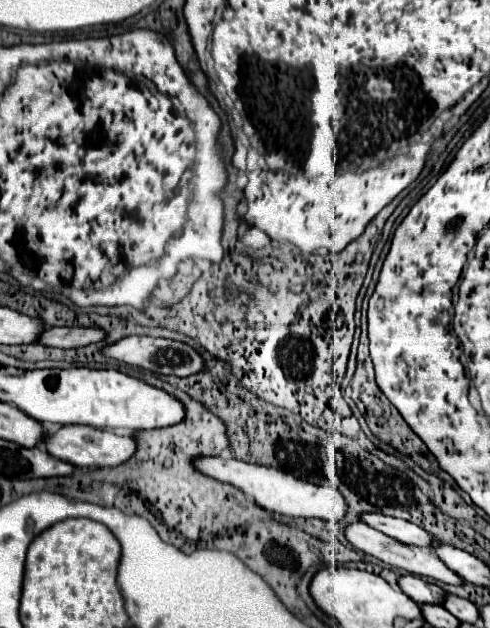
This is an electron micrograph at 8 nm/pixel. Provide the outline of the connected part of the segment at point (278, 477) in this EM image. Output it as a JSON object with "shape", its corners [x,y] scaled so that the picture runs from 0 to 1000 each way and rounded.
{"shape":[[[398,726],[394,742],[414,752],[418,758],[431,758],[447,768],[476,771],[480,777],[496,780],[504,790],[516,790],[520,799],[537,809],[549,809],[557,815],[598,822],[598,825],[659,825],[671,831],[692,831],[704,822],[704,796],[696,783],[680,774],[643,774],[627,771],[602,758],[586,758],[582,752],[569,752],[561,745],[529,742],[529,739],[504,739],[467,726]]]}

